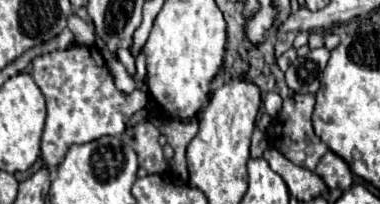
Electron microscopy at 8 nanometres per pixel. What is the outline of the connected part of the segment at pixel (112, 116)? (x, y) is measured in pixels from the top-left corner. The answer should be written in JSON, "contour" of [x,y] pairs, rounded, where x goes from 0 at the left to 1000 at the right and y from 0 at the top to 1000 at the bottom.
{"contour":[[[192,216],[176,245],[97,275],[82,373],[124,490],[124,588],[103,775],[129,833],[161,804],[171,745],[192,706],[229,706],[266,667],[318,667],[339,578],[392,500],[392,471],[376,441],[355,441],[339,471],[308,441],[271,275],[245,265],[229,225]]]}

